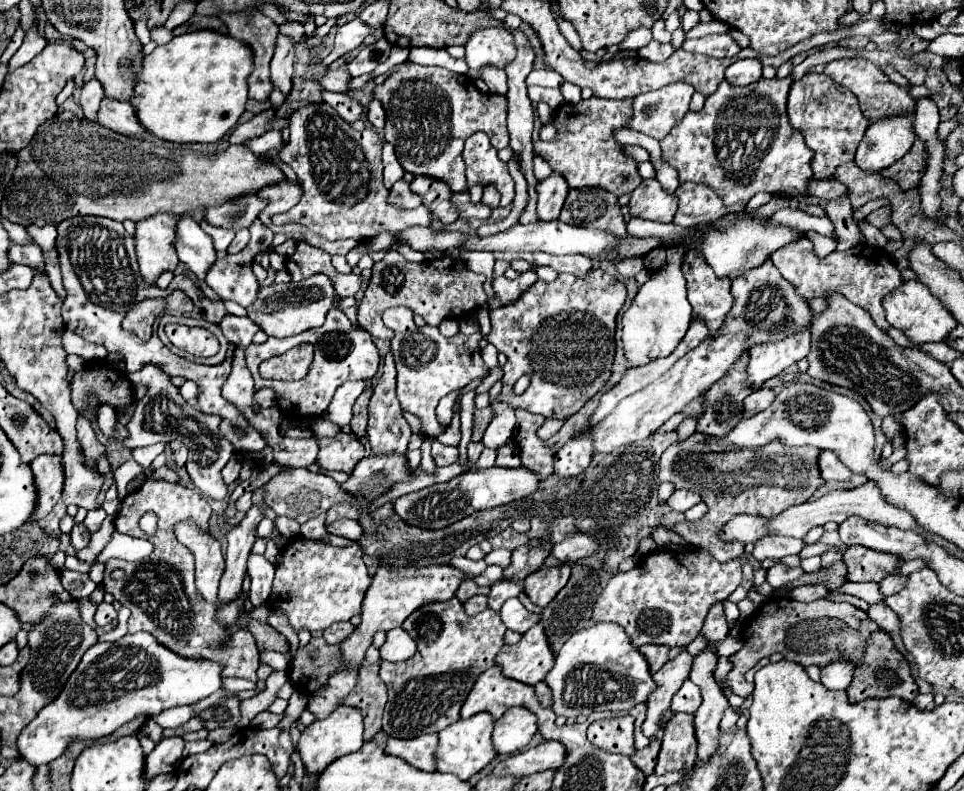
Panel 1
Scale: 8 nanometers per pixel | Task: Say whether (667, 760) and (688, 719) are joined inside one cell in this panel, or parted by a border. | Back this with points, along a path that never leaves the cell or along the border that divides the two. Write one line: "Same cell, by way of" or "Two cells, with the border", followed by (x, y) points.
Same cell, by way of (681, 742)

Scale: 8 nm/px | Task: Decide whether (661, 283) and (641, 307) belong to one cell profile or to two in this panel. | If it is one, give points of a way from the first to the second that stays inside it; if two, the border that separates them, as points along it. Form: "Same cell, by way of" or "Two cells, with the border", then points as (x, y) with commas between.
Same cell, by way of (649, 295)

